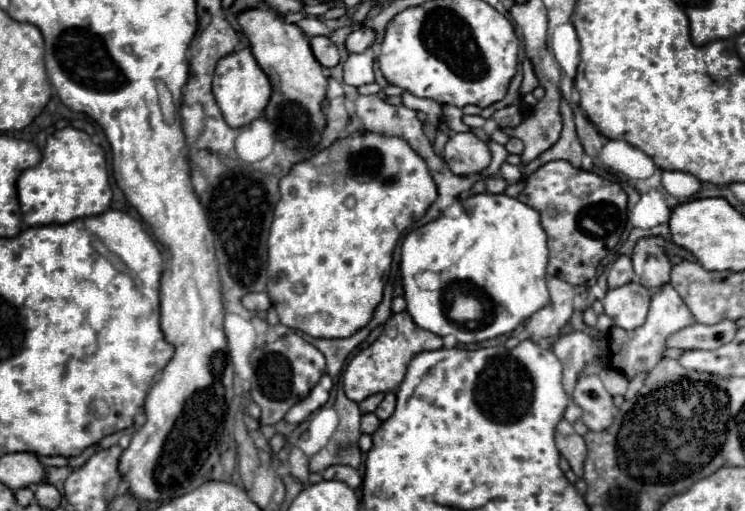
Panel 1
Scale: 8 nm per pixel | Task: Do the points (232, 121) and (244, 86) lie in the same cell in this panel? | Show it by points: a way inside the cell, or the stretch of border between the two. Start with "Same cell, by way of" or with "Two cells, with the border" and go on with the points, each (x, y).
Same cell, by way of (242, 107)

